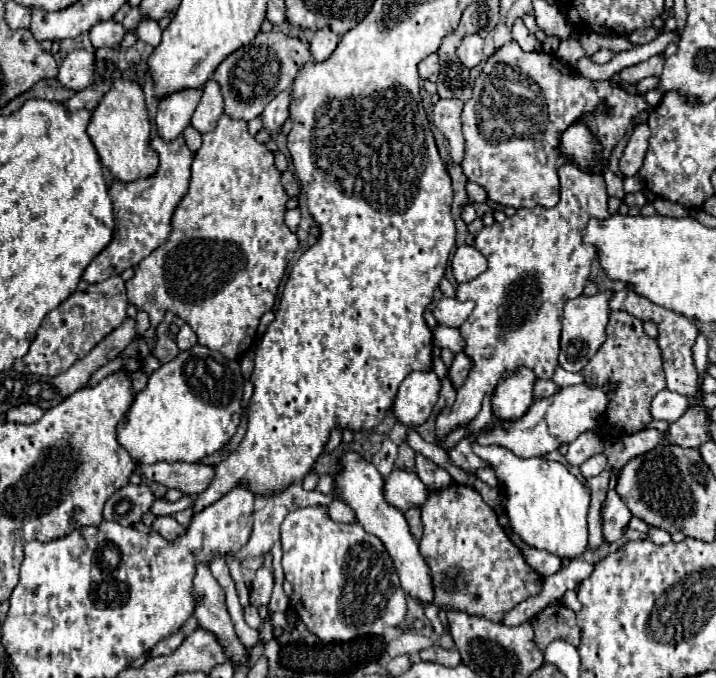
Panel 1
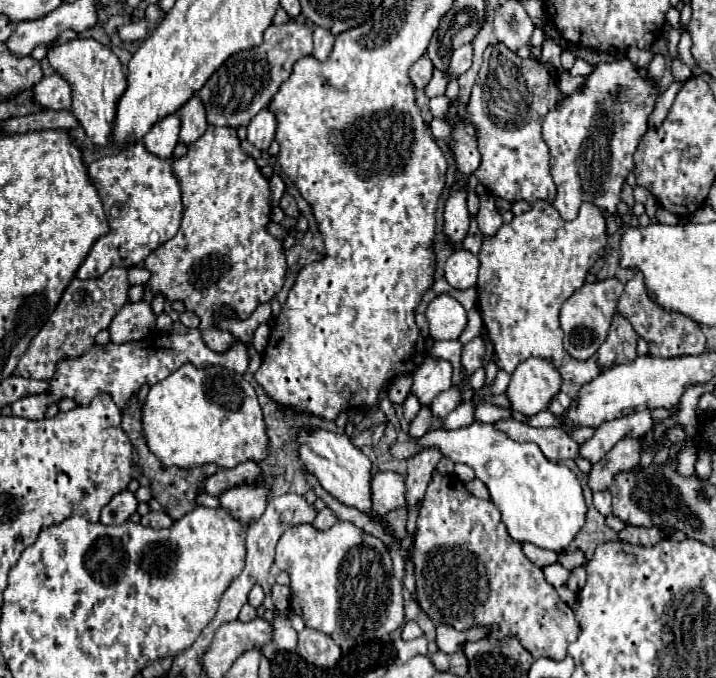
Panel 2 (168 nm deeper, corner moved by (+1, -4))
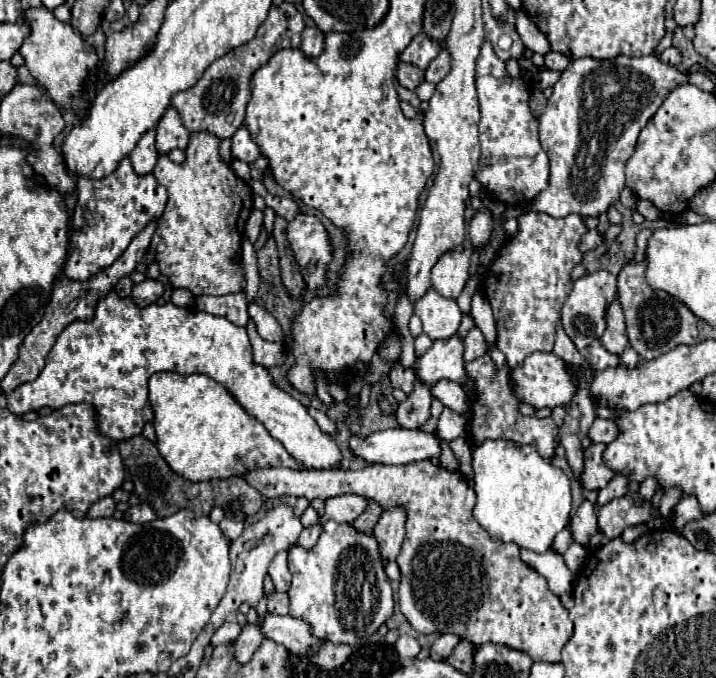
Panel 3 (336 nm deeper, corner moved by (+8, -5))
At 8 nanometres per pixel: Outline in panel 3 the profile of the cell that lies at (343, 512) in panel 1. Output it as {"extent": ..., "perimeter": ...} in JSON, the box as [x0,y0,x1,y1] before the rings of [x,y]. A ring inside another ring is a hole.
{"extent":[298,523,322,549],"perimeter":[[[318,523],[318,525],[314,525],[314,527],[304,529],[304,531],[302,531],[302,535],[300,535],[298,545],[300,545],[300,547],[304,547],[304,549],[312,549],[312,547],[316,545],[316,541],[318,541],[320,531],[322,531],[322,525],[320,525],[320,523]]]}

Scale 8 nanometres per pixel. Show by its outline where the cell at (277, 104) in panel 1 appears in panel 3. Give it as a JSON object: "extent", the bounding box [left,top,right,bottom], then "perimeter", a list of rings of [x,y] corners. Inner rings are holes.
{"extent":[232,127,260,163],"perimeter":[[[240,127],[232,135],[232,157],[240,159],[244,163],[254,163],[260,157],[258,145],[252,141],[248,129],[244,129],[244,127]]]}

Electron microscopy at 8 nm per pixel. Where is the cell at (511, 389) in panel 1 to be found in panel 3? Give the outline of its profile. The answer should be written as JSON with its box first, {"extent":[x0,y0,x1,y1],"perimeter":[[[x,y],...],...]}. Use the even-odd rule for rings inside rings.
{"extent":[512,351,578,409],"perimeter":[[[534,351],[524,359],[524,363],[516,369],[512,369],[512,387],[516,389],[516,397],[522,403],[530,403],[536,409],[542,407],[564,407],[568,409],[574,393],[578,391],[578,375],[554,353],[542,353]]]}

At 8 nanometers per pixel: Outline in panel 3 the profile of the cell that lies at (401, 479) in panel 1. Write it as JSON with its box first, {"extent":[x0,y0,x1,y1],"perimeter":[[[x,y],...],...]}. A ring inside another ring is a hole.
{"extent":[320,495,366,523],"perimeter":[[[340,495],[324,501],[324,513],[320,517],[320,523],[326,521],[338,521],[338,523],[352,523],[364,509],[366,509],[366,497],[360,495]]]}

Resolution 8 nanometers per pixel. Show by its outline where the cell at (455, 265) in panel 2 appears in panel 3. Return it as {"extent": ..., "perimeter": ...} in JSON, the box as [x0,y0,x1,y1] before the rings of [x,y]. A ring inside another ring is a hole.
{"extent":[432,251,470,299],"perimeter":[[[448,251],[432,269],[432,287],[448,299],[458,299],[470,267],[470,251]]]}

